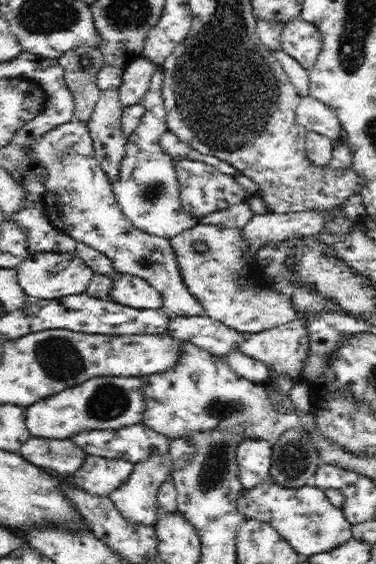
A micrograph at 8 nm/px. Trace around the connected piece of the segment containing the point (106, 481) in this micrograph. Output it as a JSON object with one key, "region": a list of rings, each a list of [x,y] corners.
{"region":[[[86,454],[83,465],[73,473],[77,487],[91,495],[109,495],[117,489],[133,469],[128,459],[113,459]]]}

